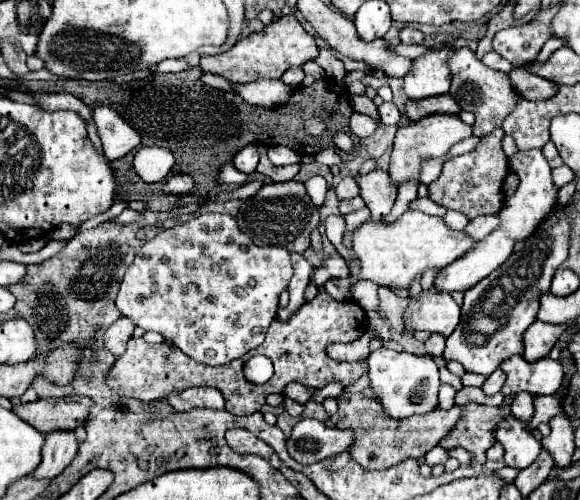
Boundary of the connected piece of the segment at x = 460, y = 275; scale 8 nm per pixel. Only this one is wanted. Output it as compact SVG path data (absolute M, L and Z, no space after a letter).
M530 149L530 151L520 151L514 157L510 157L510 169L514 173L518 173L520 177L520 185L516 189L516 193L506 199L506 203L500 209L500 227L490 233L486 239L480 241L480 247L474 247L472 251L468 251L468 255L464 255L464 259L458 259L456 263L450 263L448 267L444 267L444 271L440 271L434 279L434 289L438 293L454 293L454 291L468 291L472 289L478 281L482 281L486 275L490 275L500 263L504 263L504 259L508 259L508 255L512 253L512 247L516 241L526 239L528 235L532 235L532 227L536 227L536 223L548 215L548 207L552 207L552 203L556 203L556 189L552 185L550 179L550 167L548 161L542 153L542 149Z

